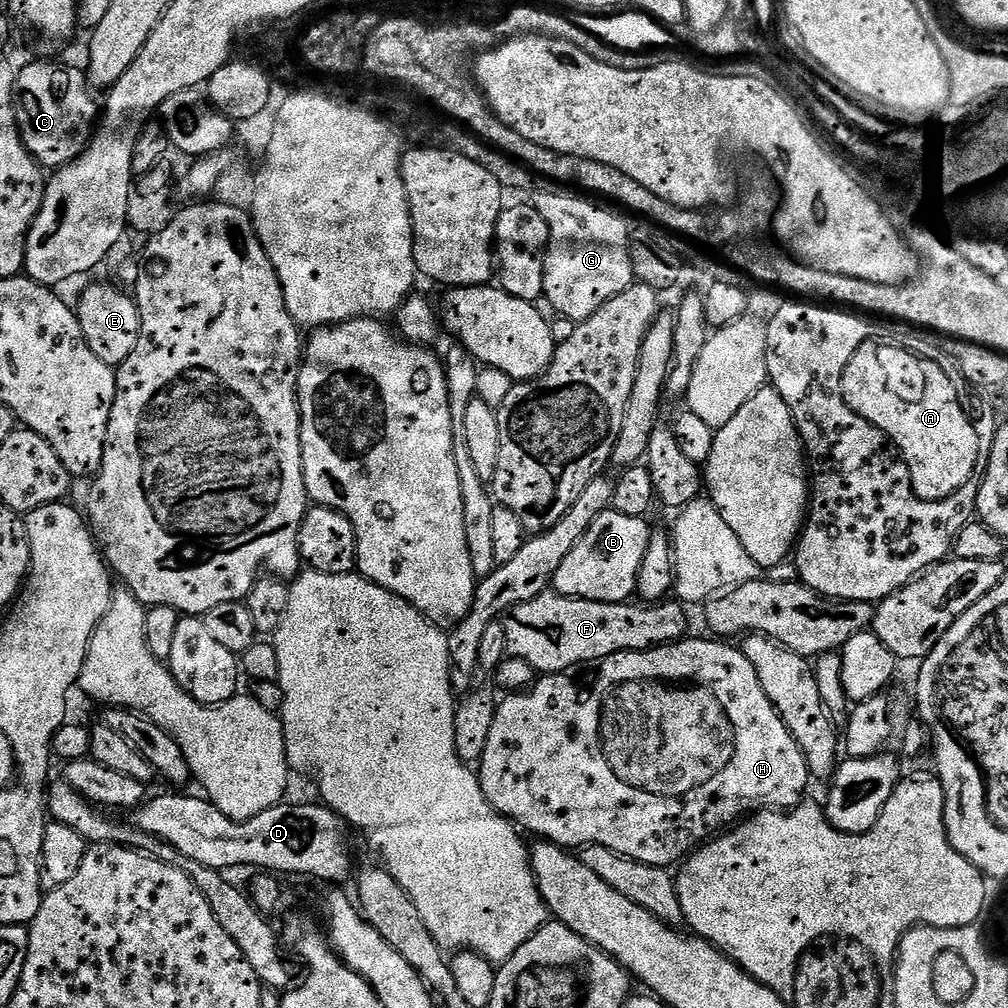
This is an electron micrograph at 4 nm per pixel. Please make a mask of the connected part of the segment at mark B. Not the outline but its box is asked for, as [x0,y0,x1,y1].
[551,510,653,604]

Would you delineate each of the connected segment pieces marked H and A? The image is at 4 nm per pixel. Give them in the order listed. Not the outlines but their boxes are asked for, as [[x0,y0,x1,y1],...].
[[478,638,810,869],[840,339,978,500]]

